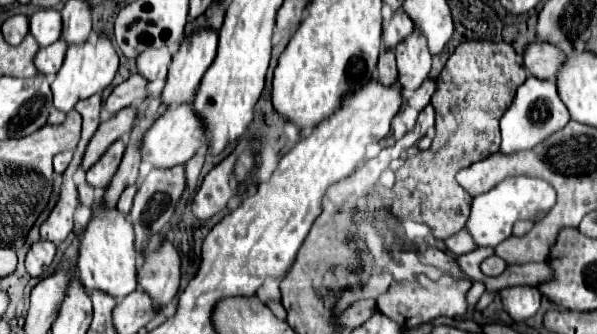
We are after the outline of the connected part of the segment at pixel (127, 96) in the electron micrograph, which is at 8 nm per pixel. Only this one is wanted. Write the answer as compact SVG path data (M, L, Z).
M133 74L129 80L125 80L113 88L111 96L105 102L105 110L119 112L121 108L133 106L139 100L145 100L147 98L145 86L147 86L147 80L143 80L143 76L139 76L139 74Z

